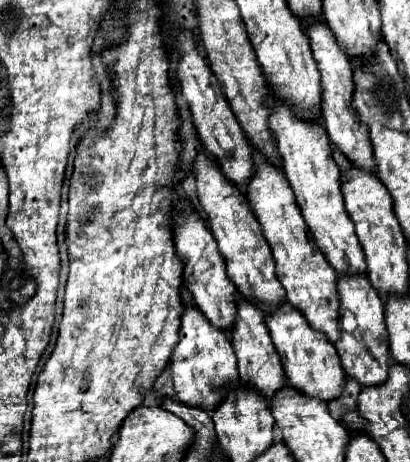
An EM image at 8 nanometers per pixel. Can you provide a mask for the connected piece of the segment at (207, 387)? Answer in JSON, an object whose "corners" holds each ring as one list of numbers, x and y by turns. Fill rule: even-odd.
{"corners":[[186,306,180,322,180,340,174,346,172,358,168,362,170,376,174,380,174,390,180,402,204,410,216,408,216,402,238,384,236,372,236,356,232,352,232,344,228,344,226,330,216,328,196,306]]}

